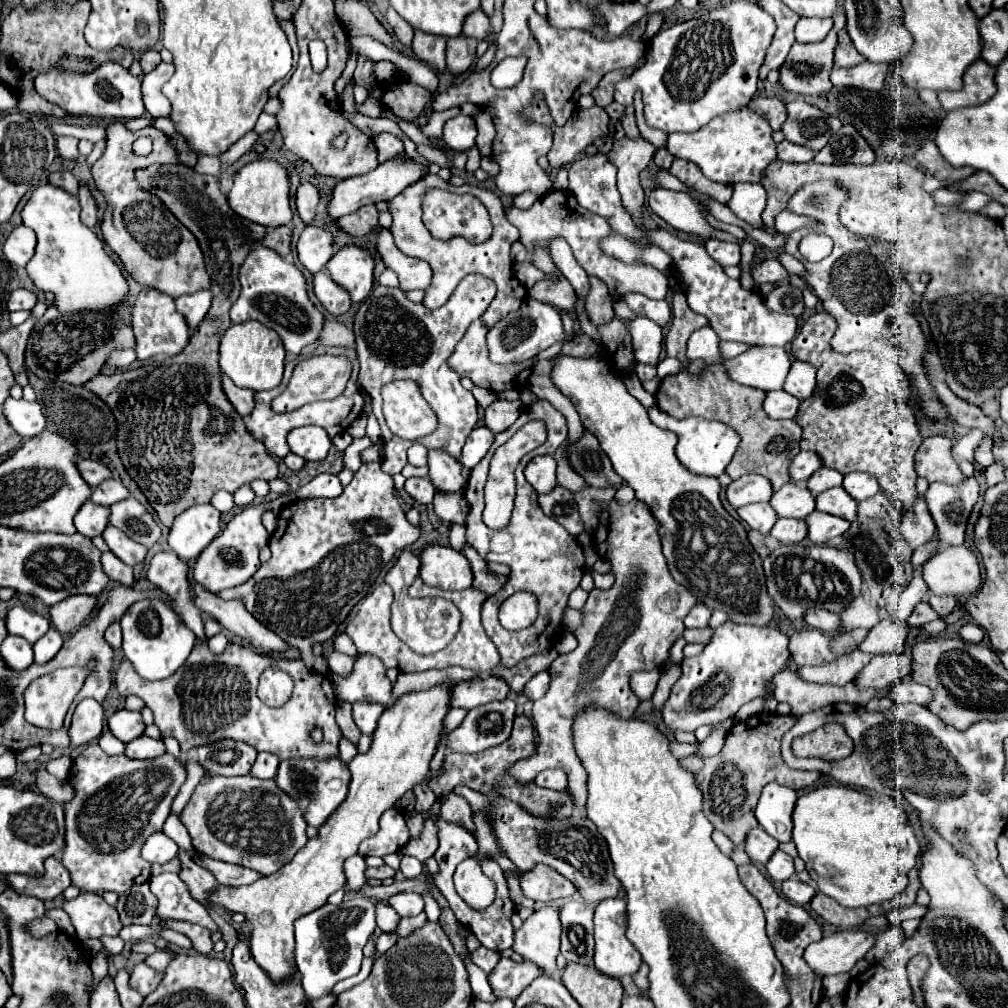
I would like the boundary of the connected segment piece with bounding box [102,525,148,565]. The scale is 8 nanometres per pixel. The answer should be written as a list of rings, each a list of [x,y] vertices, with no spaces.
[[[108,525],[108,527],[104,529],[102,539],[104,539],[106,545],[110,547],[110,551],[112,551],[120,561],[124,561],[126,565],[136,565],[136,563],[144,561],[144,557],[146,557],[146,551],[148,551],[148,549],[146,549],[144,545],[132,541],[130,537],[126,537],[120,529],[116,529],[116,527],[112,527],[112,525]]]

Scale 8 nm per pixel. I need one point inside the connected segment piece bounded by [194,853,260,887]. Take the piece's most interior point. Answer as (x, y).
(226, 874)

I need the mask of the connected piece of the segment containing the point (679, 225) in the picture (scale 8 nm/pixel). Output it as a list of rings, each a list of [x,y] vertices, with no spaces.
[[[654,187],[648,197],[648,205],[656,215],[660,215],[666,223],[670,223],[678,231],[700,235],[700,237],[718,237],[718,239],[732,241],[730,233],[716,231],[706,223],[704,215],[700,213],[702,205],[694,201],[688,193]]]

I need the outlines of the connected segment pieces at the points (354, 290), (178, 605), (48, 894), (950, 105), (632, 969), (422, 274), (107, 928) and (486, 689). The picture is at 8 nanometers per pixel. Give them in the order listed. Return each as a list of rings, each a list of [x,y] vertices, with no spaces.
[[[356,245],[342,247],[326,265],[332,281],[344,287],[352,303],[362,301],[372,289],[372,255]]]
[[[160,551],[152,557],[148,565],[148,581],[170,597],[170,607],[174,607],[174,611],[196,633],[198,639],[206,641],[202,627],[202,613],[192,605],[186,571],[188,571],[186,563],[178,559],[174,551]]]
[[[48,857],[44,861],[44,875],[40,875],[40,879],[32,879],[30,875],[8,875],[8,881],[12,889],[24,895],[34,895],[42,901],[54,899],[72,885],[68,869],[56,857]]]
[[[976,59],[976,63],[972,63],[964,73],[964,87],[960,91],[938,91],[938,101],[946,111],[950,111],[956,107],[986,103],[994,93],[994,67],[984,59]]]
[[[622,897],[606,899],[594,911],[594,939],[596,939],[594,967],[602,975],[608,975],[608,977],[614,977],[614,979],[632,977],[642,965],[640,953],[632,947],[632,943],[628,943],[628,937],[624,935],[624,927],[628,927],[626,921],[628,921],[626,919],[626,901]]]
[[[382,229],[376,241],[378,253],[384,259],[386,267],[394,269],[398,273],[400,279],[400,287],[404,291],[410,289],[426,289],[430,279],[432,279],[432,269],[428,267],[428,263],[408,257],[402,251],[398,251],[398,247],[394,245],[394,239],[390,235],[388,229]]]
[[[80,893],[76,899],[64,901],[62,909],[70,915],[80,941],[98,939],[102,935],[118,935],[122,929],[118,913],[98,893]]]
[[[488,675],[488,677],[472,677],[468,681],[456,681],[452,685],[452,703],[450,707],[464,707],[474,709],[486,705],[490,701],[502,701],[510,693],[508,683],[502,677]]]

